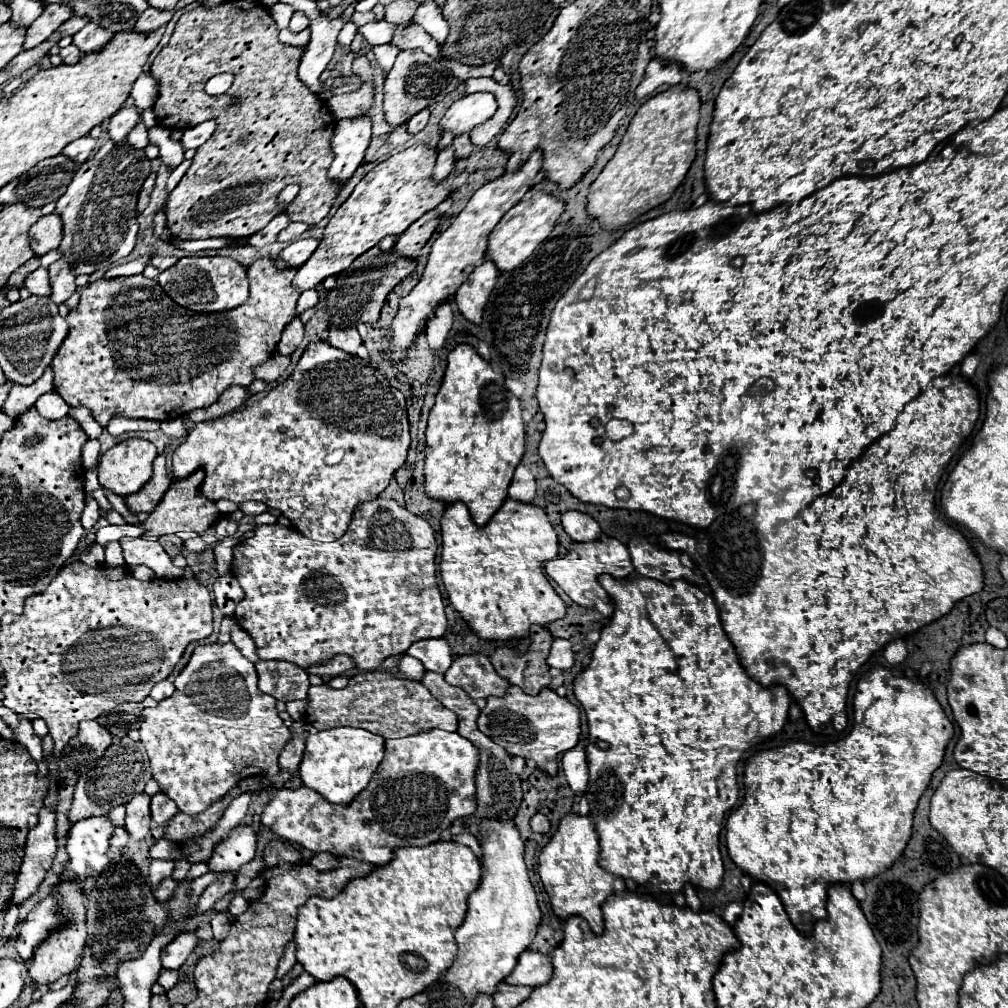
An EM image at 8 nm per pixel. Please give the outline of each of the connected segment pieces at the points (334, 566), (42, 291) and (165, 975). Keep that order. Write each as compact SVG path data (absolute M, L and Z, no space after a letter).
M386 497L360 503L352 513L348 531L330 543L312 543L284 525L256 527L250 539L234 545L230 571L244 589L244 599L236 603L234 619L254 639L260 659L282 659L256 663L260 691L284 703L306 699L310 683L304 669L336 655L348 655L358 669L372 671L384 659L404 655L418 639L442 637L446 633L446 613L436 585L436 549L432 527Z
M38 267L36 271L28 273L24 279L24 287L32 295L50 295L50 285L48 285L48 271Z
M162 969L162 971L160 971L158 983L160 983L166 991L172 989L172 987L176 985L176 981L178 981L178 971L168 971L168 969Z

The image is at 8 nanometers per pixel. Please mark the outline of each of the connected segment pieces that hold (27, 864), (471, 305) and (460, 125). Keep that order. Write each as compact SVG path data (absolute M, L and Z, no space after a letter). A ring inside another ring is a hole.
M42 807L38 825L28 831L22 867L12 893L12 903L28 899L44 881L56 855L56 811L54 807Z
M486 257L472 271L472 275L460 285L460 289L458 289L454 299L458 303L460 313L468 321L472 321L472 323L480 323L482 321L482 311L484 311L484 305L486 305L492 289L494 289L496 277L498 277L496 265L492 263L492 259Z
M472 93L464 95L440 119L440 133L452 131L454 137L472 133L478 125L486 123L496 113L496 99L492 93Z

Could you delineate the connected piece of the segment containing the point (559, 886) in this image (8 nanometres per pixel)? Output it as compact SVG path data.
M568 813L560 819L556 833L546 843L546 847L538 857L538 873L550 897L552 911L562 919L566 919L568 915L584 917L594 933L604 931L600 905L614 891L612 887L614 875L604 871L598 861L600 861L600 847L594 823L590 817L576 813Z

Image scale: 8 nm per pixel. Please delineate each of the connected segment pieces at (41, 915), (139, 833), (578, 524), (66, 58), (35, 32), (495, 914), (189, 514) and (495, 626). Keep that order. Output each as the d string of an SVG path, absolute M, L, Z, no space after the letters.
M56 895L46 897L34 911L28 913L28 917L22 923L20 935L16 937L16 951L18 955L28 961L32 957L34 947L48 937L48 933L60 925L58 909L56 909Z
M146 793L134 795L134 799L126 805L126 823L124 829L134 839L144 839L152 827L150 817L150 797Z
M566 511L562 515L562 525L570 539L574 541L594 541L600 537L600 527L592 515L580 511Z
M70 43L68 47L60 49L60 57L62 57L62 61L64 61L66 65L74 65L74 63L78 63L78 61L80 61L82 53L80 53L80 49L78 49L78 47L74 47L74 43Z
M60 3L46 5L44 13L26 29L26 41L24 41L23 50L32 49L38 43L46 41L70 17L72 17L70 5L60 5Z
M484 817L478 823L478 831L478 843L482 849L482 879L476 891L472 891L466 899L466 919L456 929L458 955L444 975L444 981L458 987L468 1003L472 1003L478 993L492 995L496 991L496 985L514 969L518 955L532 943L540 923L536 893L522 857L524 843L514 821Z
M194 471L190 479L184 479L184 483L180 481L176 485L170 485L164 499L156 505L156 509L144 521L144 535L162 537L162 535L170 535L170 533L176 535L180 531L194 531L194 533L202 535L212 525L212 521L220 515L216 511L216 505L210 499L204 499L198 495L198 487L200 487L202 479L204 479L204 471Z
M506 499L506 503L492 515L492 519L484 525L484 527L478 527L472 517L470 517L470 511L468 507L462 503L462 501L456 501L456 503L448 503L444 513L442 513L442 521L440 521L440 529L442 529L442 561L440 561L440 575L442 575L442 581L444 581L444 587L448 591L448 599L450 603L454 605L454 609L464 617L464 621L468 621L468 625L482 637L482 639L500 639L500 641L506 641L506 639L518 639L518 637L526 637L528 635L528 629L530 625L548 625L556 619L562 619L566 615L566 605L564 601L556 595L556 591L552 589L548 577L544 575L542 571L542 563L554 559L558 555L558 539L556 539L556 531L546 515L546 511L534 503L520 503L520 501L514 501L514 499Z

